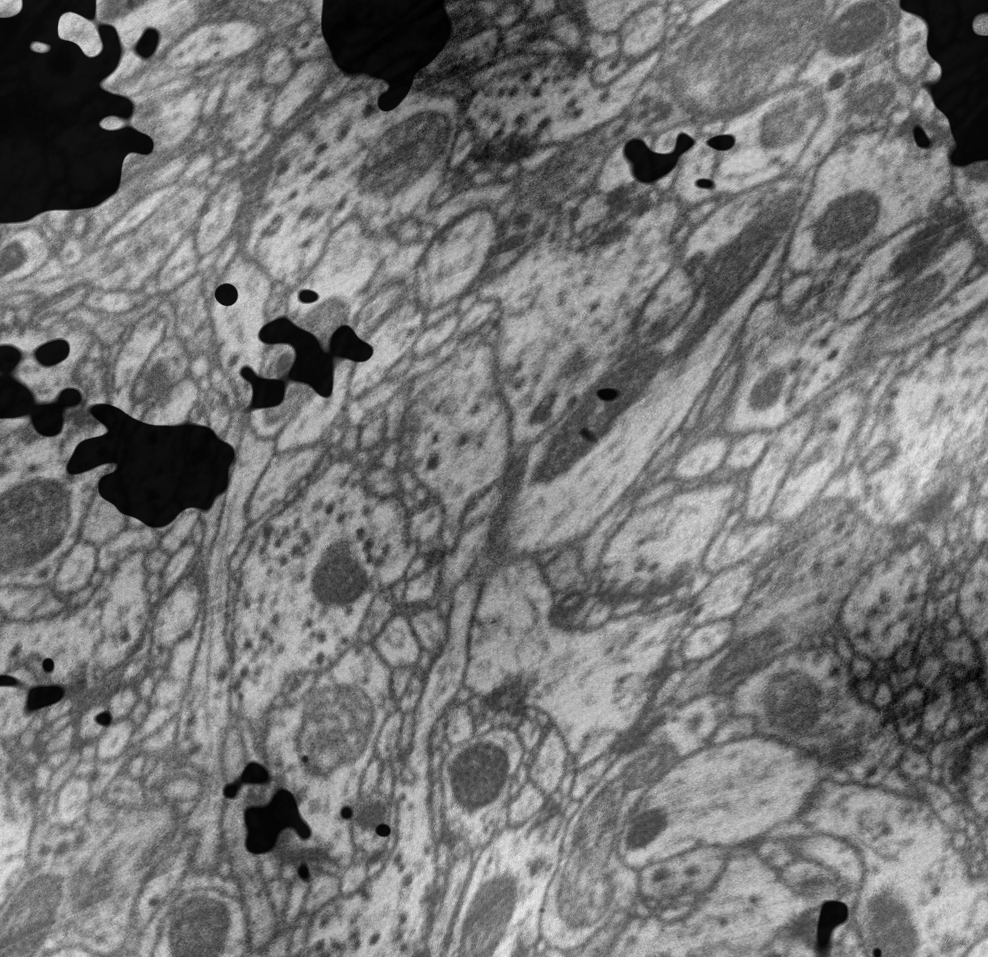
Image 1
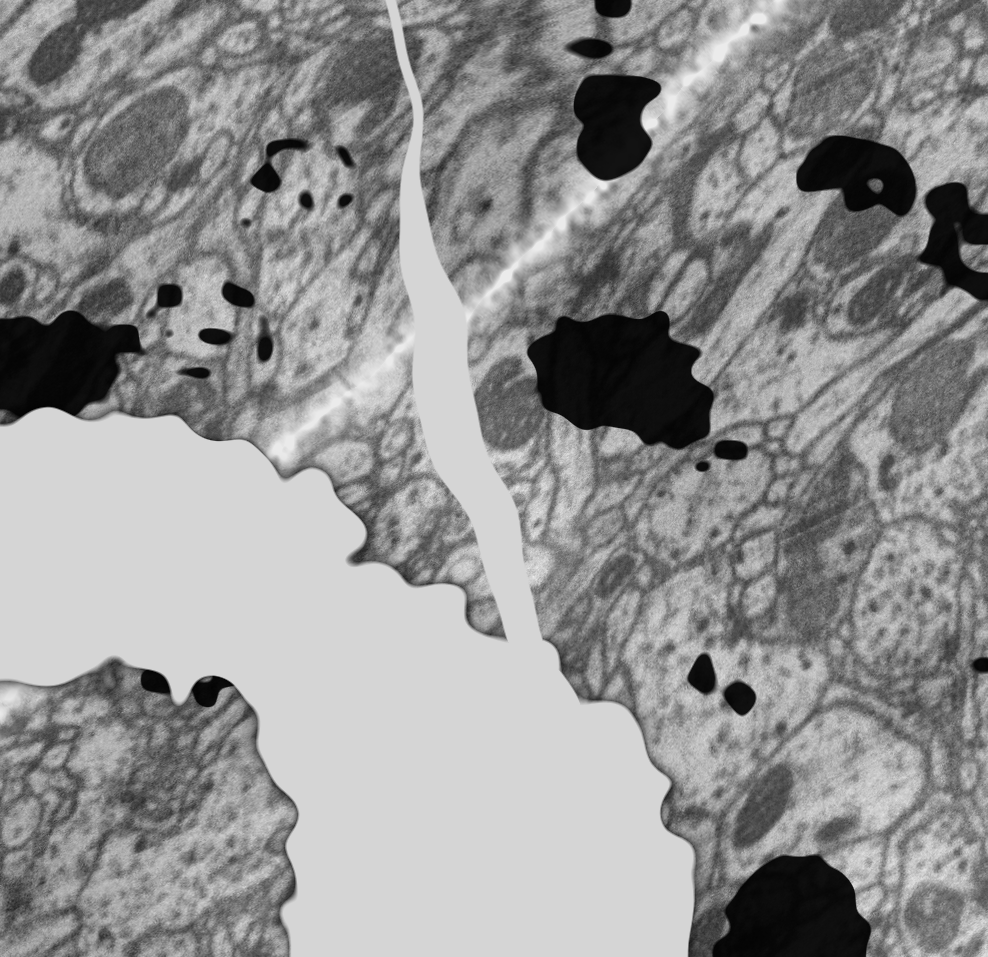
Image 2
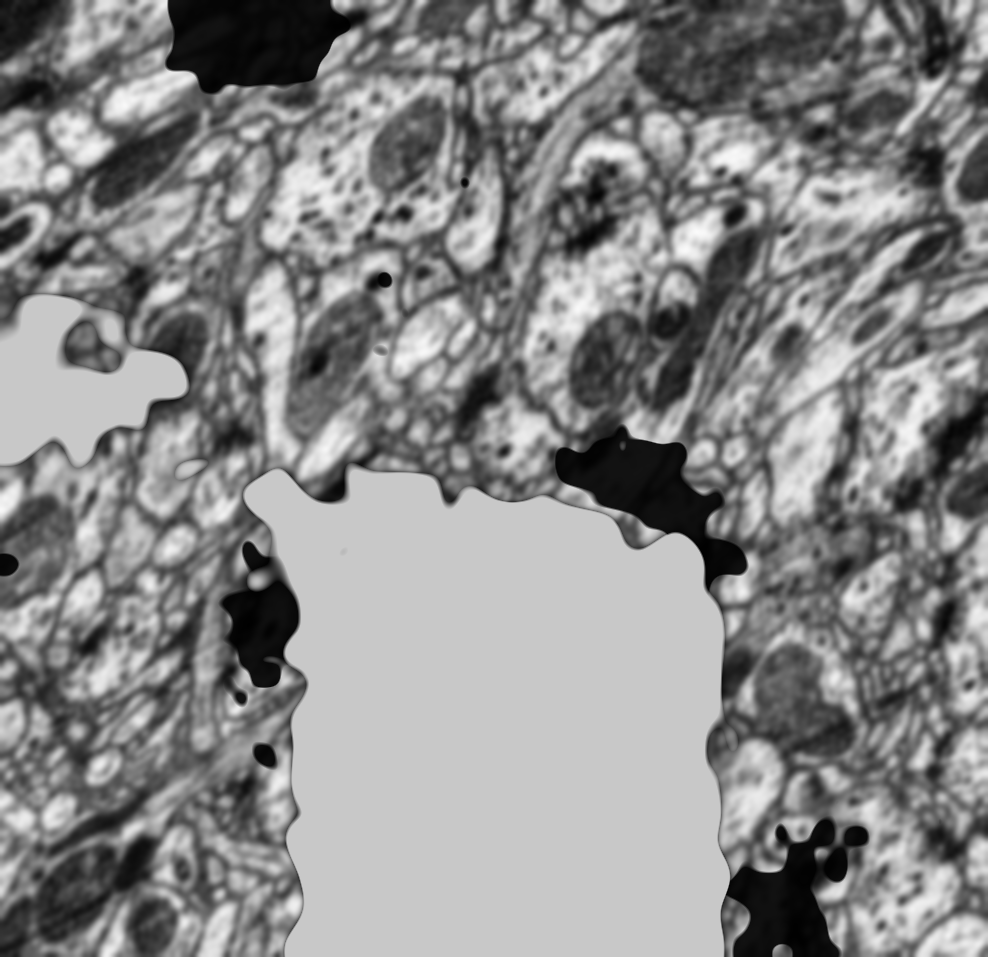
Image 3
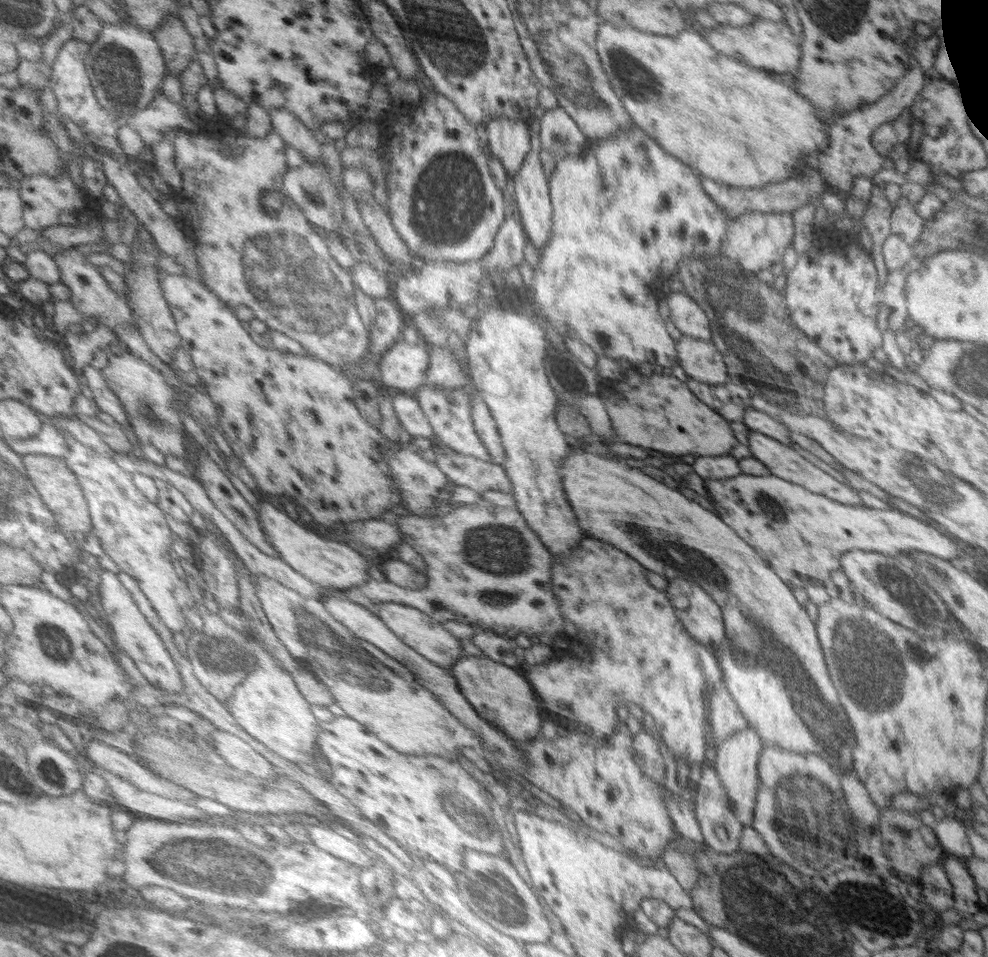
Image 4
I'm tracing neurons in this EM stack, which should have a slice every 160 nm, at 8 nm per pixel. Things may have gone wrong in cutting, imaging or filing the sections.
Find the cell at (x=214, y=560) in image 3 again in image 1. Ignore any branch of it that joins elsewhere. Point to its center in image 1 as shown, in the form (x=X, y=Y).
(x=177, y=567)

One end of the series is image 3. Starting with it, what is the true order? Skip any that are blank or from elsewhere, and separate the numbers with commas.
3, 1, 4, 2

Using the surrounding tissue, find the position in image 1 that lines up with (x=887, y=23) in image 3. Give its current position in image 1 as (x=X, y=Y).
(x=866, y=7)

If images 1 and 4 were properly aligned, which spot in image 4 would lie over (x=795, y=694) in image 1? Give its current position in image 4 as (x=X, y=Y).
(x=757, y=230)

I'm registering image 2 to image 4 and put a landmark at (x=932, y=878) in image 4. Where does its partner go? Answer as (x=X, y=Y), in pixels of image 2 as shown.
(x=947, y=24)

